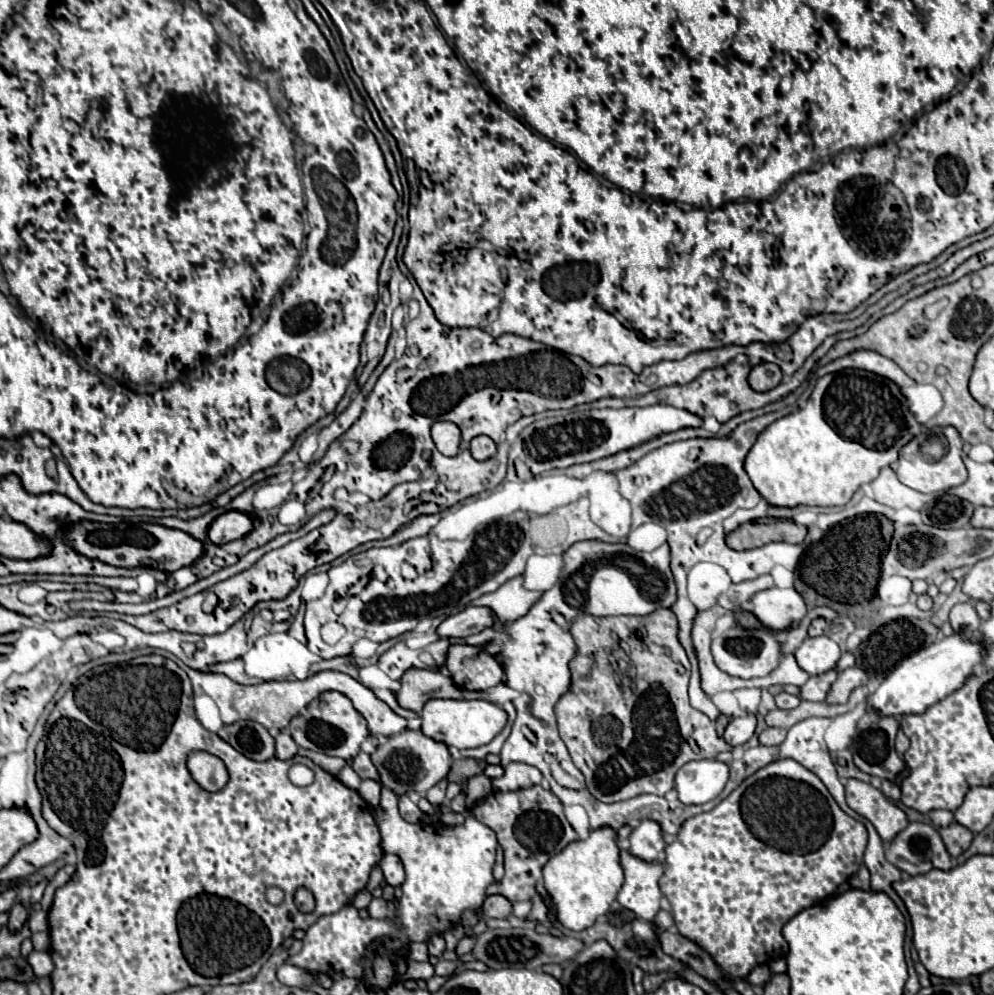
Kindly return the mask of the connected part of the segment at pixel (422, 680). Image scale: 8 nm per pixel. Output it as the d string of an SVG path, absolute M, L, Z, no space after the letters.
M409 669L401 677L401 689L397 691L397 701L401 707L421 713L425 701L429 699L487 699L487 691L469 691L451 679L449 673L441 669Z

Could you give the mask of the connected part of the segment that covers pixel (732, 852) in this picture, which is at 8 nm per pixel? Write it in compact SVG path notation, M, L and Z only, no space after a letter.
M783 759L783 761L775 761L769 763L767 767L759 769L757 773L753 773L751 777L747 777L727 799L723 799L715 809L699 813L691 819L687 819L681 827L681 831L677 833L677 841L673 841L671 845L667 845L667 857L665 857L665 873L659 879L659 887L663 891L663 895L669 899L671 907L673 907L673 917L675 917L675 925L679 929L681 935L697 941L703 949L709 951L709 955L717 961L717 965L729 973L731 977L737 979L745 979L747 973L757 967L757 965L767 965L775 959L787 957L789 953L789 945L781 935L781 927L793 917L797 915L801 909L815 905L817 901L827 899L829 895L833 895L863 863L863 851L867 845L867 833L865 833L865 825L855 821L853 817L849 817L847 813L841 811L841 807L837 805L837 801L831 797L831 793L827 791L827 787L823 785L823 781L811 773L809 769L805 769L801 763L793 761L793 759Z

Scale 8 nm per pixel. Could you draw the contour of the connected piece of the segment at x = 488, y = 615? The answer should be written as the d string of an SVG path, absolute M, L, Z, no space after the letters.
M467 607L457 615L447 617L439 627L437 633L441 637L469 637L473 633L481 633L483 629L495 623L495 613L489 607Z

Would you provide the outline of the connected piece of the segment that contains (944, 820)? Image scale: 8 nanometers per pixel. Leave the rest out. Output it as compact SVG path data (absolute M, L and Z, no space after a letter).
M931 811L929 817L931 817L933 825L937 825L937 827L947 827L949 823L954 821L954 815L951 811Z

